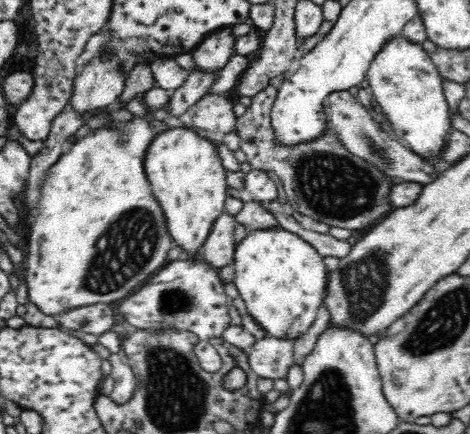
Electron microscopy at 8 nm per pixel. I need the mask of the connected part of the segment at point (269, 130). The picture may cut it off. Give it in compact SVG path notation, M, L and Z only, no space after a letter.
M278 76L264 90L258 91L244 115L238 117L235 131L243 140L241 149L247 160L254 169L264 172L274 170L282 181L291 211L348 230L360 230L378 223L395 209L390 201L390 190L400 182L368 160L350 153L336 129L330 127L330 122L327 122L326 130L313 141L291 145L278 141L276 129L272 125L272 108L282 81L283 77Z

